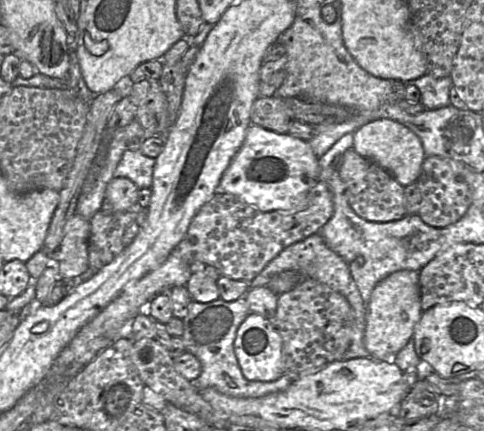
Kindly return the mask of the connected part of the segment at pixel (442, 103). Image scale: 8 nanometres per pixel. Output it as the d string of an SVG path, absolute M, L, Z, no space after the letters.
M426 73L416 80L403 83L406 86L415 85L419 89L421 93L420 103L426 110L450 106L449 93L453 86L450 77L435 78Z

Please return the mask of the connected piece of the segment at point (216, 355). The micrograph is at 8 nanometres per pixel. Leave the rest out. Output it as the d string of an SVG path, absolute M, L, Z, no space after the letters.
M247 293L232 302L220 298L209 303L192 300L188 314L182 320L184 326L182 340L186 352L195 355L201 362L200 376L191 381L199 389L214 388L228 396L255 398L283 391L293 382L285 374L271 382L251 381L244 377L234 352L234 341L238 328L251 313L246 295Z

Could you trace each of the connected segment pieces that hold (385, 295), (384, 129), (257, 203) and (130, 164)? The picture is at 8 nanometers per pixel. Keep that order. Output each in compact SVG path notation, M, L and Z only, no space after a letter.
M401 270L388 275L373 289L366 304L364 346L370 356L377 360L393 357L413 337L414 328L421 318L421 293L419 273Z
M377 119L354 132L353 149L388 171L403 187L415 183L421 173L425 152L419 137L404 125L391 119Z
M250 125L243 145L222 175L217 193L229 193L241 198L261 212L295 213L308 206L308 194L319 180L319 159L307 141Z
M126 150L119 161L113 177L125 177L133 181L139 189L151 188L156 160L140 151Z

